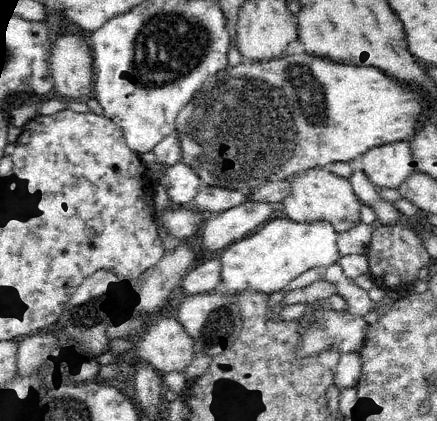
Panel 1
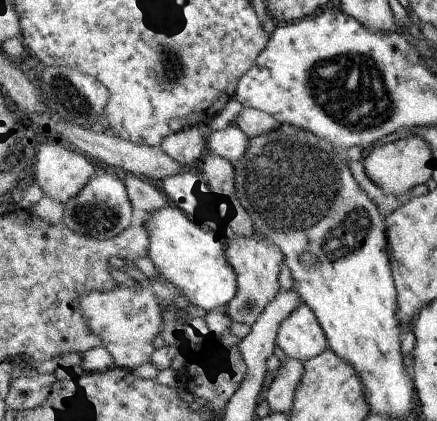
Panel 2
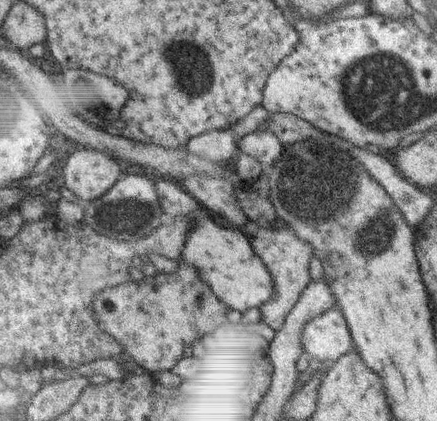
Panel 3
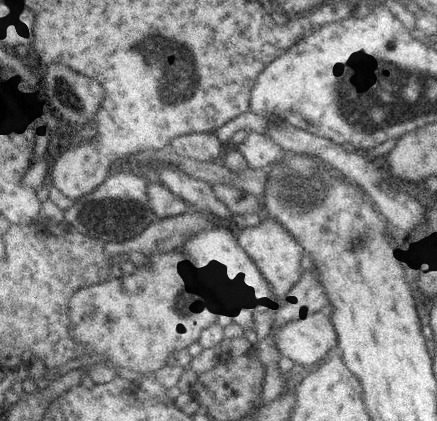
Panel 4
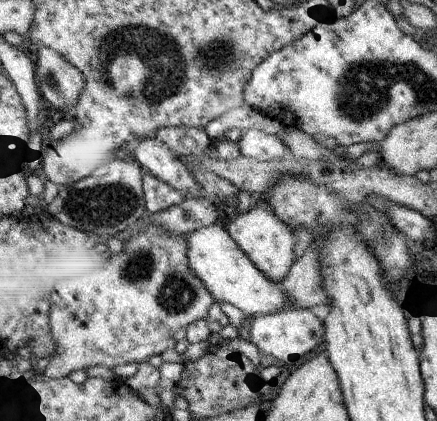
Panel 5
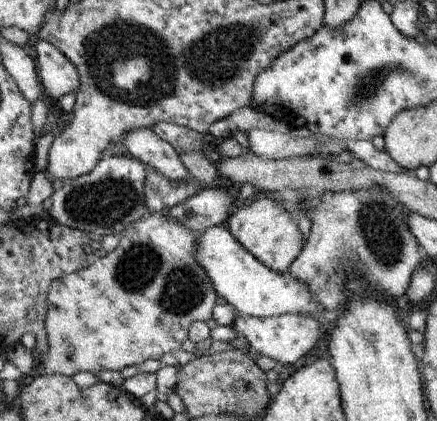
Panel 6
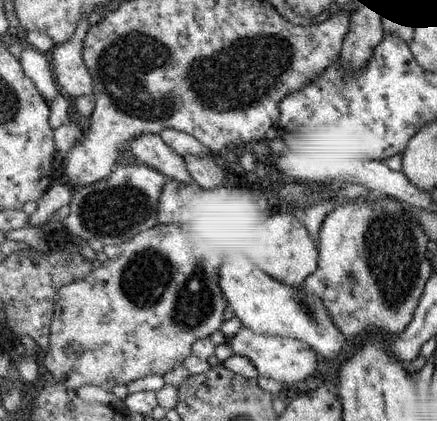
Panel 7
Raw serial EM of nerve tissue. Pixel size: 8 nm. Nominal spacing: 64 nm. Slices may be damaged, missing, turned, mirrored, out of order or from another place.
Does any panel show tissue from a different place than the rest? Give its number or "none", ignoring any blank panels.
none

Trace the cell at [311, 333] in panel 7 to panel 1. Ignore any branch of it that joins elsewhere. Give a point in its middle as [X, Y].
[267, 261]

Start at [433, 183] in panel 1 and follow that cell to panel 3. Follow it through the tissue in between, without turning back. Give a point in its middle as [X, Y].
[302, 405]

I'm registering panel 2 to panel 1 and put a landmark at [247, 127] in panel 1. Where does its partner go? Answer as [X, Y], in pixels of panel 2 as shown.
[295, 187]

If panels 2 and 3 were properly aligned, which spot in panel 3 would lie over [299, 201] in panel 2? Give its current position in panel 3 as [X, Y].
[325, 202]

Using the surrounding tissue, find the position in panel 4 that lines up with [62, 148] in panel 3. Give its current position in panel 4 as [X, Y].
[47, 151]

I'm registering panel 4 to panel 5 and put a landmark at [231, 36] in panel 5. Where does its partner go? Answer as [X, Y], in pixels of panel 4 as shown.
[239, 41]

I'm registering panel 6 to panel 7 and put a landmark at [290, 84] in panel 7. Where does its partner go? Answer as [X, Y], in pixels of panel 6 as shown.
[271, 63]

